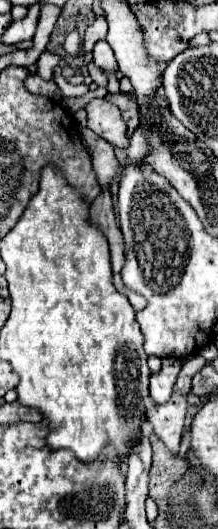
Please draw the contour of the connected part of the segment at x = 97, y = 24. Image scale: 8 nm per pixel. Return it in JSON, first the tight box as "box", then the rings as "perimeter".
{"box":[83,16,107,54],"perimeter":[[[97,16],[97,18],[95,18],[95,22],[93,22],[93,24],[89,24],[89,26],[87,26],[87,30],[85,30],[85,38],[83,38],[83,52],[85,52],[85,54],[91,54],[91,50],[93,50],[95,42],[105,40],[105,36],[107,36],[107,22],[105,22],[105,18],[103,18],[103,16]]]}

